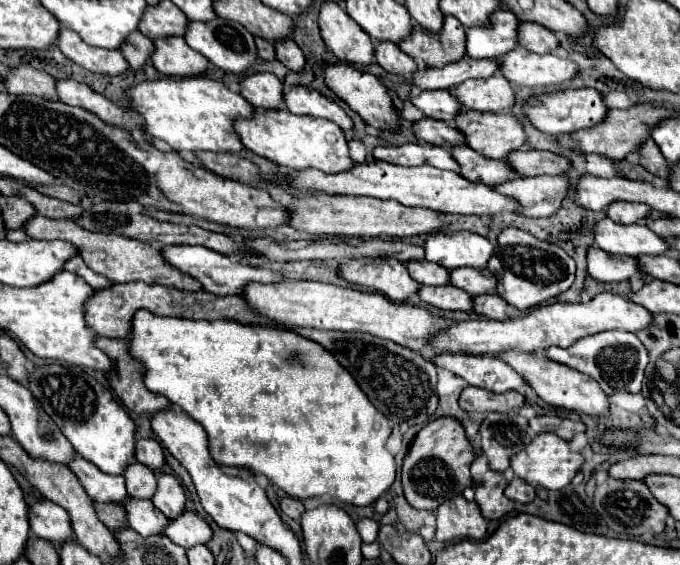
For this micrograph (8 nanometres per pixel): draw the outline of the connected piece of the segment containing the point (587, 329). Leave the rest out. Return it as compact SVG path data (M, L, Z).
M603 292L591 298L587 304L581 304L581 302L579 304L565 304L565 302L543 304L521 318L457 322L457 324L451 324L449 330L437 334L437 338L431 342L431 348L433 348L433 354L441 354L441 352L493 354L493 352L501 352L509 348L515 348L519 352L541 352L551 346L567 348L579 338L591 336L603 330L637 332L637 330L643 330L645 326L651 326L651 320L653 320L651 312L647 312L643 306L631 302L629 298Z

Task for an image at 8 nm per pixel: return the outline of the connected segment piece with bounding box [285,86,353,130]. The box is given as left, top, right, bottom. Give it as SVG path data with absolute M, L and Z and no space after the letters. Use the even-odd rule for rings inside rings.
M293 86L285 92L285 108L293 114L325 118L341 126L341 130L351 130L353 122L333 100L325 98L321 92L311 90L307 86Z

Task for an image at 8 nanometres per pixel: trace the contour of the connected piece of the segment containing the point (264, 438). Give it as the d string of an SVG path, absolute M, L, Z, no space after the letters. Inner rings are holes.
M137 310L133 316L129 352L133 358L137 358L139 362L143 362L147 366L145 386L151 392L169 398L183 412L187 412L189 418L193 418L195 422L199 422L205 428L207 436L209 436L209 452L211 452L213 460L223 464L223 466L253 468L253 472L267 476L287 496L295 496L299 500L329 494L333 498L339 498L341 502L349 502L355 506L373 504L395 480L395 458L385 446L385 442L391 434L391 426L389 426L387 418L383 414L379 414L375 410L375 406L371 406L369 398L363 394L363 390L359 390L353 376L347 370L343 370L343 366L339 366L339 362L333 358L333 354L323 350L323 346L319 346L317 342L311 342L311 340L307 340L307 338L303 338L291 330L275 330L269 326L243 326L243 324L231 322L231 320L213 320L211 322L211 320L161 318L161 316L147 312L147 310Z

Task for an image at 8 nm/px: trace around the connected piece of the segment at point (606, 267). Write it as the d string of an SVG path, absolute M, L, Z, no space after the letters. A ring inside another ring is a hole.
M597 246L587 248L587 272L591 278L599 282L621 282L631 276L639 276L647 280L647 276L639 270L635 258L627 258L621 254L607 254Z

